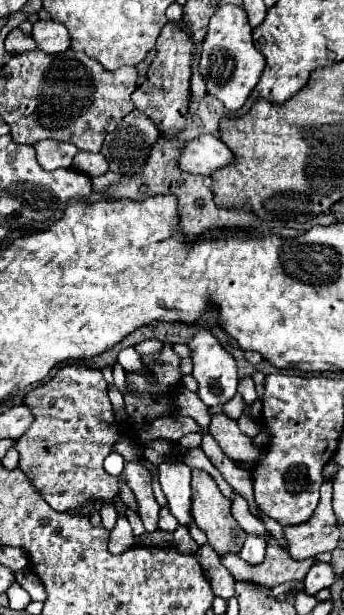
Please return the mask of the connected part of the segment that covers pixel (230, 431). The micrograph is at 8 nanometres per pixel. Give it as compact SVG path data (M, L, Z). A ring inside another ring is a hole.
M213 414L209 424L209 434L219 442L223 454L235 462L251 462L259 456L253 440L247 438L239 428L237 422L227 418L225 414Z

